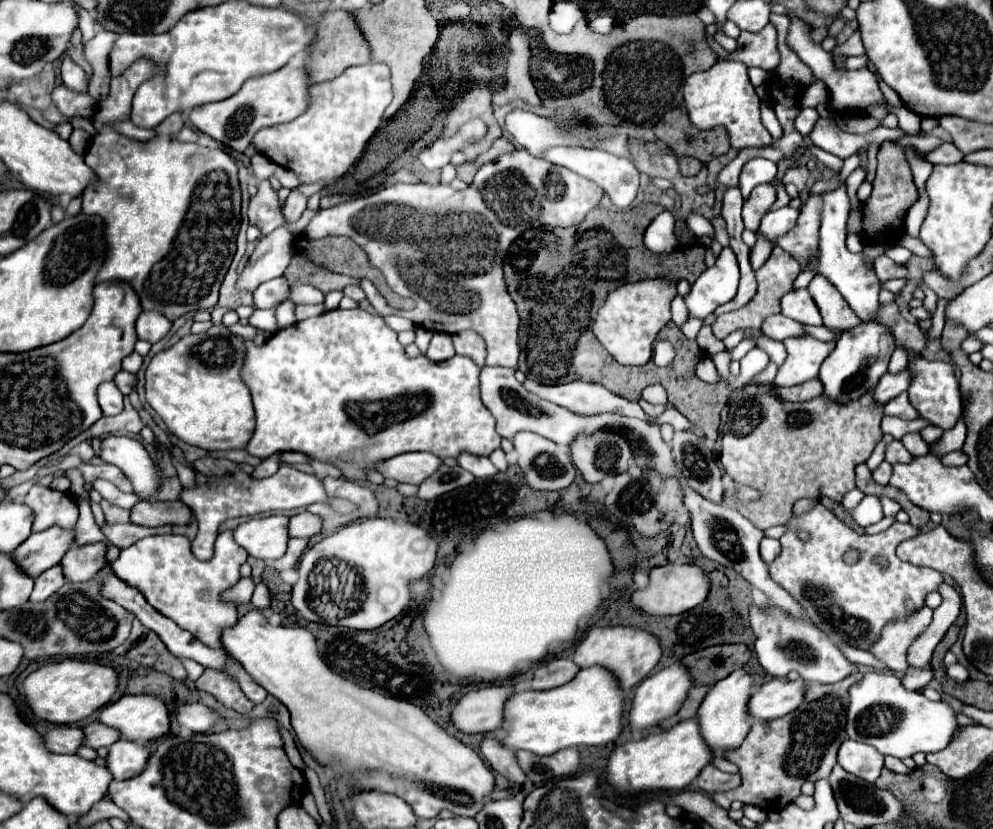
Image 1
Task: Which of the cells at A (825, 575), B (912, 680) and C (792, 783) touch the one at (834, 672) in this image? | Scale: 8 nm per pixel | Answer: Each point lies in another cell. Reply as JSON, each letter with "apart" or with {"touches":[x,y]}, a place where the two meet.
{"A":{"touches":[822,631]},"B":"apart","C":{"touches":[832,683]}}

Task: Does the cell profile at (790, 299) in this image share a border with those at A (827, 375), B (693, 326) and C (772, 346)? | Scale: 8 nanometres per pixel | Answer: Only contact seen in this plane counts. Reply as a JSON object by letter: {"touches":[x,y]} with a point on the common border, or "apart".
{"A":"apart","B":"apart","C":"apart"}

